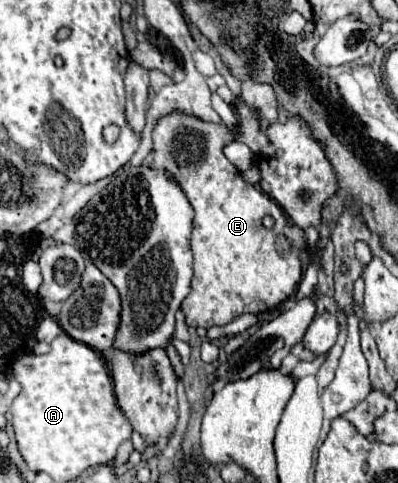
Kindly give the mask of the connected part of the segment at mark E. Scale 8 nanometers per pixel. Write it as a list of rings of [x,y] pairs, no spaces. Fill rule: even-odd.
[[[169,114],[157,122],[153,140],[155,156],[151,166],[167,170],[183,186],[183,192],[195,208],[191,238],[193,280],[191,292],[181,304],[187,326],[223,326],[245,312],[257,316],[285,302],[301,280],[305,230],[289,224],[283,210],[267,194],[243,182],[239,170],[221,152],[229,142],[227,126],[209,124],[193,116]],[[193,150],[203,150],[203,154],[199,156]],[[263,216],[275,220],[271,230],[261,226]],[[281,232],[293,240],[293,250],[283,258],[275,250],[275,236]]]

